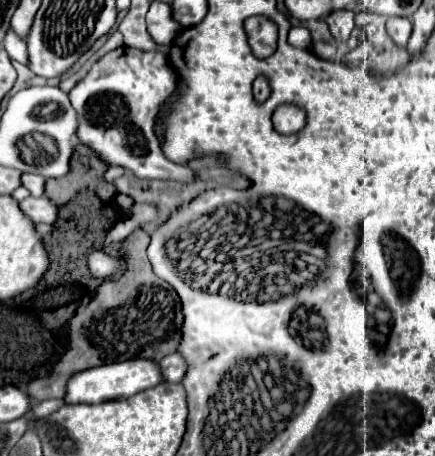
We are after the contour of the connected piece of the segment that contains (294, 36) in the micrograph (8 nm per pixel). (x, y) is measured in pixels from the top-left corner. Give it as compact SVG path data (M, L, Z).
M302 26L298 28L292 28L290 34L288 34L288 42L296 48L302 48L302 50L312 50L312 38L310 38L310 32Z

